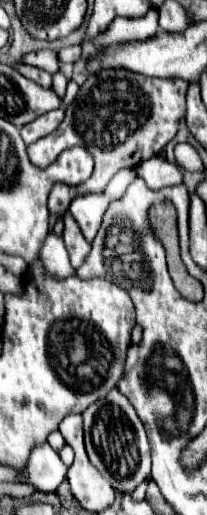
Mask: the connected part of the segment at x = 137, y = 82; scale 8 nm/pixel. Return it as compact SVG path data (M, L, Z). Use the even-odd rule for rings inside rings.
M112 70L90 76L80 86L74 102L66 106L66 118L62 124L52 134L28 146L28 158L38 168L52 164L58 154L70 146L86 146L86 150L94 156L94 172L84 184L52 186L48 194L50 214L64 214L76 196L102 192L118 170L136 168L140 162L156 156L176 136L178 122L186 114L186 86L188 82L178 78L142 78L138 74L126 74L126 70L116 70L116 76ZM80 104L86 104L90 114L84 114L78 108Z

